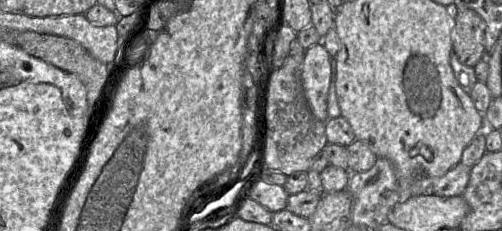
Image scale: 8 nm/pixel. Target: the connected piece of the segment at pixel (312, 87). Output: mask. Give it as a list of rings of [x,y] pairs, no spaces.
[[[321,41],[305,51],[302,68],[302,85],[306,101],[312,114],[323,123],[329,119],[327,99],[331,58]]]

